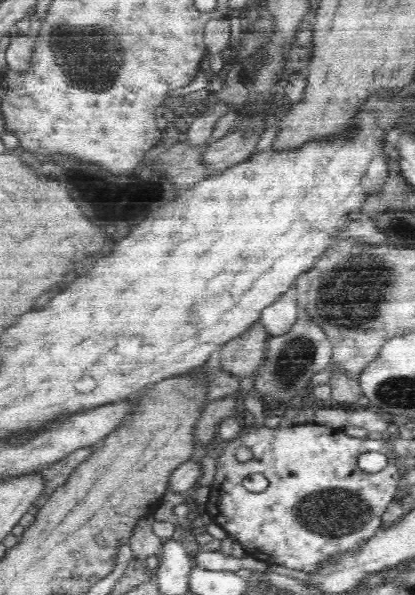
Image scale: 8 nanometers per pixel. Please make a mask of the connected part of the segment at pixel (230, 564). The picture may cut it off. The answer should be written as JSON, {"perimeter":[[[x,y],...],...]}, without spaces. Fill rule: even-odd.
{"perimeter":[[[200,551],[195,556],[196,565],[210,570],[229,570],[232,572],[238,570],[249,571],[249,569],[259,569],[263,571],[265,569],[265,563],[268,563],[264,559],[260,558],[257,561],[257,557],[247,556],[245,559],[235,559],[232,555],[226,555],[218,551]]]}

